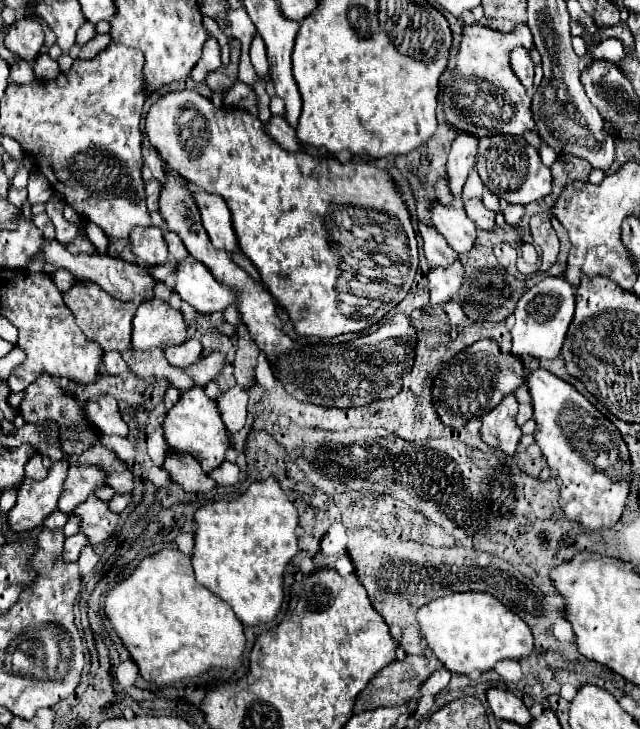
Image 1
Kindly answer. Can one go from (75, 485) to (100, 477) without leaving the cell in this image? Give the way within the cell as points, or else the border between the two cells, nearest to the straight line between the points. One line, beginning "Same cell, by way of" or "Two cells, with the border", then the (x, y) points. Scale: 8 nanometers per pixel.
Same cell, by way of (85, 486)

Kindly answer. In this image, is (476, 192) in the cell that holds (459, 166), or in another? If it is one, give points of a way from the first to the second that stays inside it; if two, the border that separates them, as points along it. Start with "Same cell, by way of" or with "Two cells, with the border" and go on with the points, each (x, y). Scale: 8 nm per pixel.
Two cells, with the border (462, 202), (461, 193), (464, 184), (468, 179), (469, 173), (473, 169), (475, 169)

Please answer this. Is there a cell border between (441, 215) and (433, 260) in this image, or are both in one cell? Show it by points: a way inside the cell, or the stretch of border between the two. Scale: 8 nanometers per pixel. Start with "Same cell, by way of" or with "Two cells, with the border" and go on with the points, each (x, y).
Two cells, with the border (433, 227), (436, 228), (436, 230), (446, 239), (446, 242), (456, 252), (459, 252), (459, 254)

